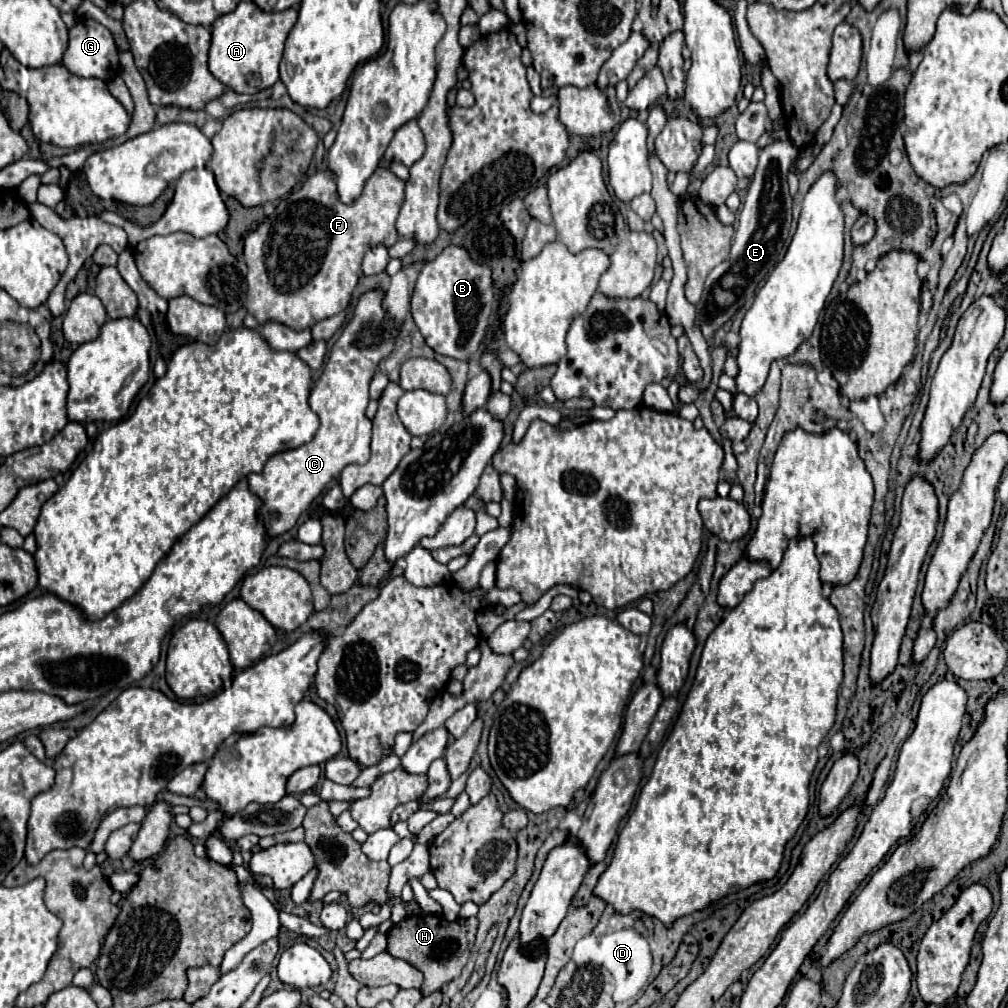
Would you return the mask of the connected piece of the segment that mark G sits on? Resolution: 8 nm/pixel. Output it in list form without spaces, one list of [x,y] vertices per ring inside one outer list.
[[[79,18],[75,26],[69,30],[69,48],[63,54],[63,66],[83,78],[99,78],[103,82],[109,82],[119,76],[119,50],[115,46],[113,34],[99,22],[91,18]]]

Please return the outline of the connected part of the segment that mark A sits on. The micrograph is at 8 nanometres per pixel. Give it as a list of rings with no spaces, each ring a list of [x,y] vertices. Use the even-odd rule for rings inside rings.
[[[239,2],[233,12],[223,14],[211,26],[213,40],[209,48],[209,72],[237,94],[257,94],[271,88],[279,80],[283,44],[295,22],[295,8],[283,12],[263,12],[253,2]]]

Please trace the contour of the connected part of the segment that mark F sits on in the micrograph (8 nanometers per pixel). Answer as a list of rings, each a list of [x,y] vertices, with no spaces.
[[[377,166],[377,170],[365,182],[361,196],[351,204],[339,202],[335,174],[331,170],[315,172],[311,178],[307,178],[307,182],[297,192],[285,196],[275,208],[275,212],[245,238],[243,258],[249,268],[247,272],[249,290],[245,300],[247,312],[259,324],[267,324],[273,320],[293,330],[305,330],[345,310],[349,306],[351,294],[359,278],[363,276],[361,260],[365,252],[375,244],[383,244],[389,248],[399,240],[395,230],[395,220],[399,216],[403,200],[405,200],[405,180],[397,178],[387,166]]]

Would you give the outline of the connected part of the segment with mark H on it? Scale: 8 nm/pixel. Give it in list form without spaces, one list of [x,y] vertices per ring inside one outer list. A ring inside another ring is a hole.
[[[407,916],[401,922],[397,922],[389,932],[387,932],[387,952],[399,960],[409,962],[417,970],[423,972],[423,988],[421,994],[429,996],[431,992],[437,992],[443,988],[443,984],[459,978],[463,966],[467,964],[471,946],[475,942],[475,932],[477,932],[477,918],[459,918],[455,922],[447,922],[443,916]]]

